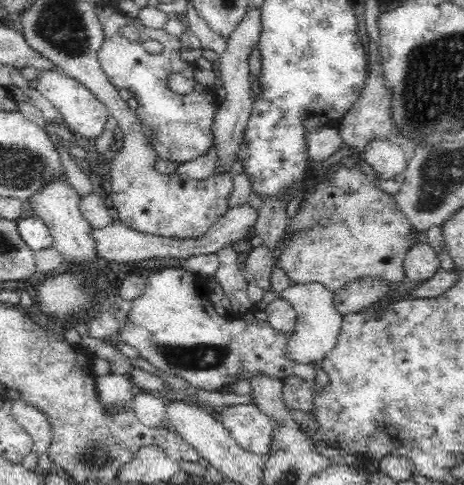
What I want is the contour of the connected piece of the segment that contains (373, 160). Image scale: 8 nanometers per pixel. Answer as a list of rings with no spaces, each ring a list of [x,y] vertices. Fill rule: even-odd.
[[[373,139],[369,141],[364,159],[369,164],[369,170],[375,173],[379,180],[394,180],[406,168],[406,158],[401,148],[390,140]]]

